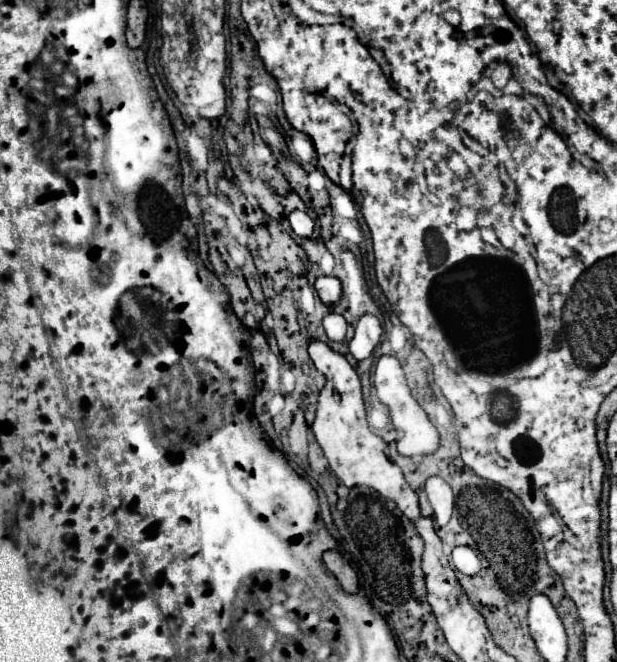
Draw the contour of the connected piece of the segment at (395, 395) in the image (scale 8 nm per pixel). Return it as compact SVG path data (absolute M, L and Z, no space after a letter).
M380 356L378 358L376 372L374 372L374 388L376 388L378 398L390 408L392 422L398 432L398 444L396 444L398 452L408 458L424 458L424 456L434 454L440 446L440 434L438 434L436 426L430 422L424 408L410 394L408 384L406 384L406 376L404 376L404 370L402 370L398 358L394 358L394 356Z

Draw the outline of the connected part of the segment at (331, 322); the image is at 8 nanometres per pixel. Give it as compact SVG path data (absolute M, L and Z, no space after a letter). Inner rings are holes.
M328 314L324 318L324 330L330 340L340 342L346 336L346 320L340 314Z

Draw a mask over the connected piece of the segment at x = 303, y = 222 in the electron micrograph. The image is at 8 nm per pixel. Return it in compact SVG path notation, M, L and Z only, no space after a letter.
M293 211L288 216L288 220L292 230L294 230L298 236L310 236L312 230L314 230L314 222L312 222L312 218L302 211Z

